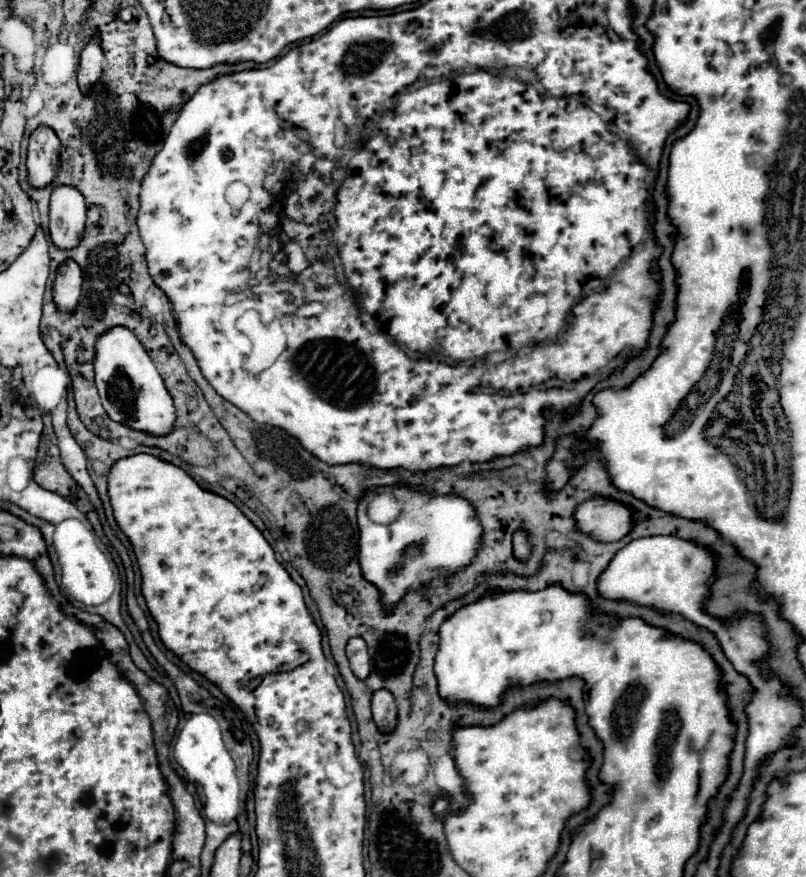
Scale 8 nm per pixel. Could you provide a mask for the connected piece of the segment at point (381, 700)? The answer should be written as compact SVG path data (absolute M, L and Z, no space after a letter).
M379 690L373 694L373 720L383 734L391 734L397 726L397 704L391 692Z

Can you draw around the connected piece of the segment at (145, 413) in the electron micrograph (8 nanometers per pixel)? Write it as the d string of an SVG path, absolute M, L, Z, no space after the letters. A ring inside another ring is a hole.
M115 326L99 336L95 354L95 384L105 412L115 422L151 436L167 436L169 432L173 432L173 398L169 396L163 378L159 376L155 364L151 362L149 354L135 338L135 334L123 326Z

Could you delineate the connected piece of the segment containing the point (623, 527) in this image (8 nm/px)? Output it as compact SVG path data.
M591 498L577 506L575 516L581 532L601 542L621 540L631 530L631 508L615 500Z

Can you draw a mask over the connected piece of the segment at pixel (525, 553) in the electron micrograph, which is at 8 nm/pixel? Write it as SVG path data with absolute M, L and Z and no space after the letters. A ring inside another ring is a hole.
M517 530L513 534L513 558L519 562L527 562L531 554L531 542L529 542L529 534L525 530Z

